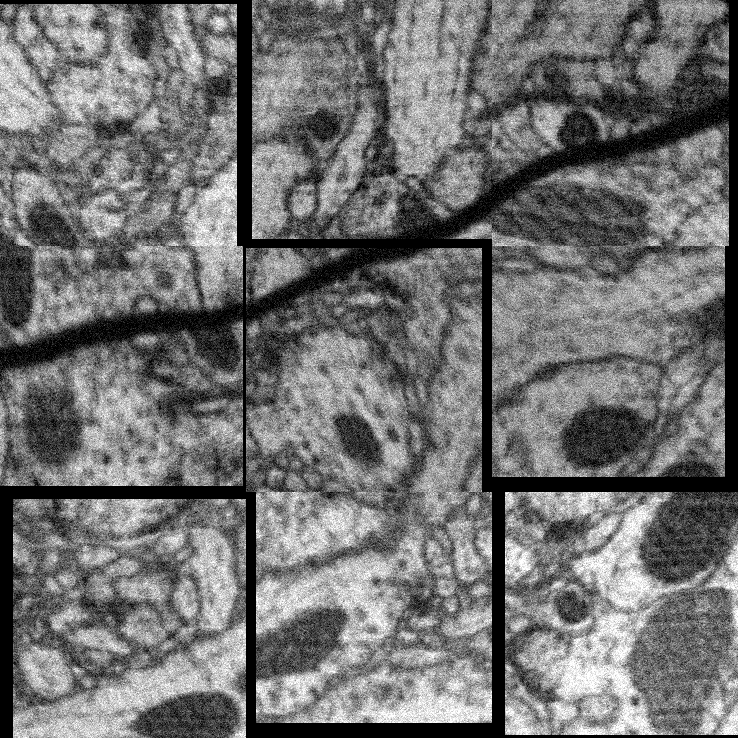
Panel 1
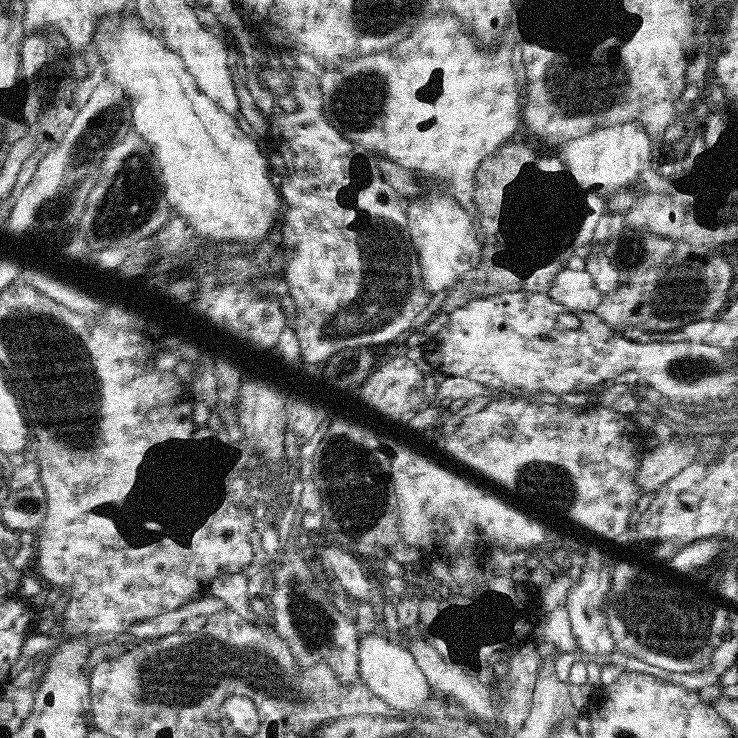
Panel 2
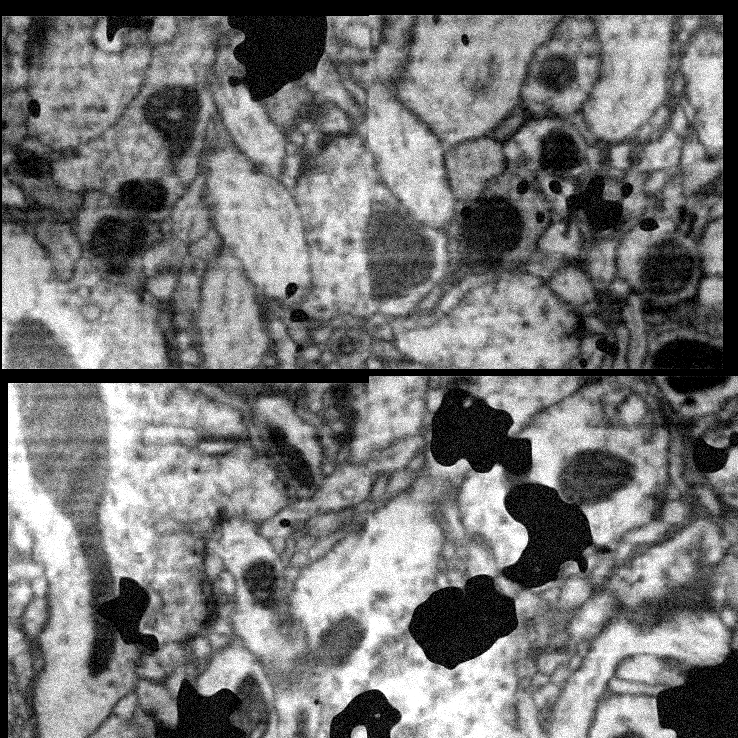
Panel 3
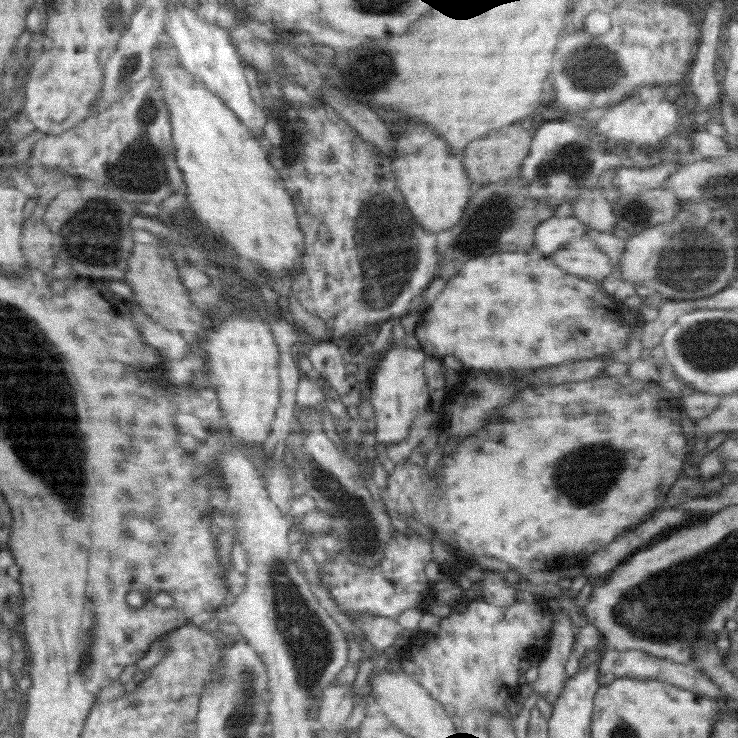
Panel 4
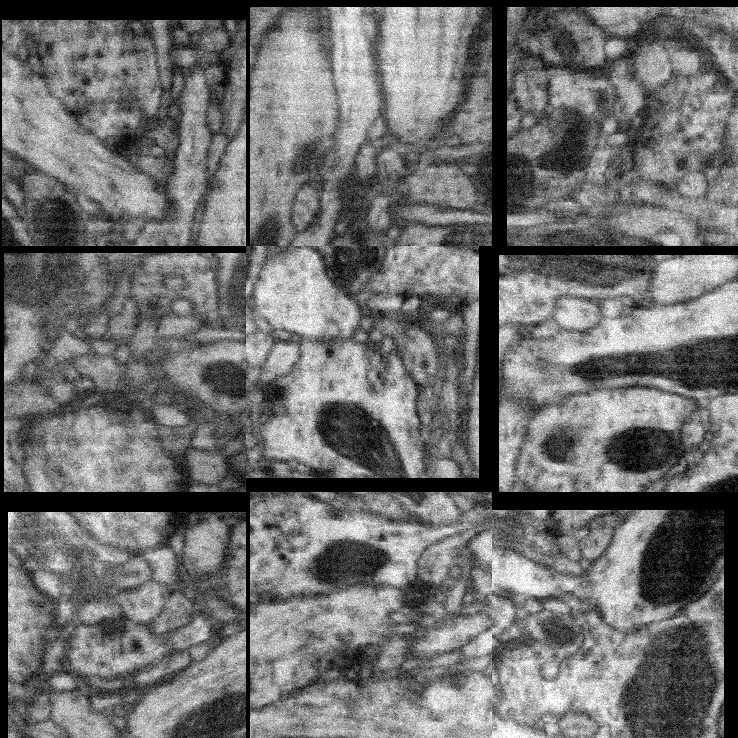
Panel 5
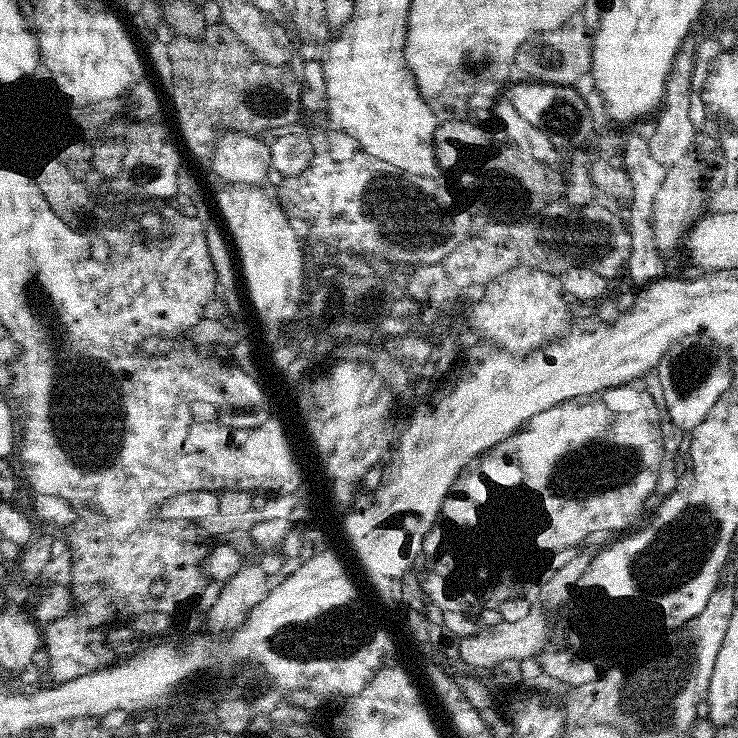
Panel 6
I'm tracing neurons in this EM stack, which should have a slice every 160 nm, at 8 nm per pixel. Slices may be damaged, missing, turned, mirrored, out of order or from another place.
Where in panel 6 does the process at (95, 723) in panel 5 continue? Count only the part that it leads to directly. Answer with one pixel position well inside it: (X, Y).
(10, 640)

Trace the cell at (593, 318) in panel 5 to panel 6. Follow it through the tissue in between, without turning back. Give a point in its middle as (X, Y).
(583, 282)

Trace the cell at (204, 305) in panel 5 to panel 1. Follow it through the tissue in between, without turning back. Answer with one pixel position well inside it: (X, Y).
(36, 293)

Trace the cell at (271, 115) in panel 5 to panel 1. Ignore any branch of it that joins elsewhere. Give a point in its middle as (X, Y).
(232, 219)

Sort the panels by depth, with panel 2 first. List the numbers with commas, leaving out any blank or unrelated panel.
2, 4, 3, 6, 1, 5

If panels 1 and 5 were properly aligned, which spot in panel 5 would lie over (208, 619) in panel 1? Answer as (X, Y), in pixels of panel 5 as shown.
(222, 623)

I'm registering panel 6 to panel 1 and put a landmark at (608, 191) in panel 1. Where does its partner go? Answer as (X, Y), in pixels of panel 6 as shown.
(607, 215)

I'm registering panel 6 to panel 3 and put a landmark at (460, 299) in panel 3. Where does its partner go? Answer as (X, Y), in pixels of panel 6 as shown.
(478, 270)

